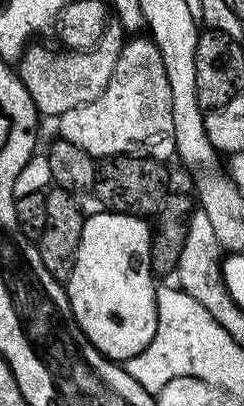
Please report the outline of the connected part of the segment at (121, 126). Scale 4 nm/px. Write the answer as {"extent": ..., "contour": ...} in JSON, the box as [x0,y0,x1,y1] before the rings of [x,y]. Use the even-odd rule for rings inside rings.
{"extent":[56,35,175,162],"contour":[[[134,35],[134,37],[123,44],[122,50],[118,53],[118,62],[116,67],[112,71],[112,79],[108,79],[108,87],[102,94],[95,99],[90,101],[86,105],[80,107],[72,107],[72,111],[64,111],[61,117],[57,118],[56,125],[58,125],[57,136],[61,140],[67,141],[68,143],[76,143],[76,147],[84,147],[84,151],[88,151],[96,159],[103,157],[120,157],[123,155],[141,155],[144,157],[154,157],[157,161],[165,162],[166,157],[173,158],[175,156],[174,137],[173,137],[173,123],[172,123],[172,90],[171,84],[168,83],[167,72],[164,69],[164,60],[161,58],[161,53],[157,49],[154,42],[149,36],[138,37],[142,35]]]}

